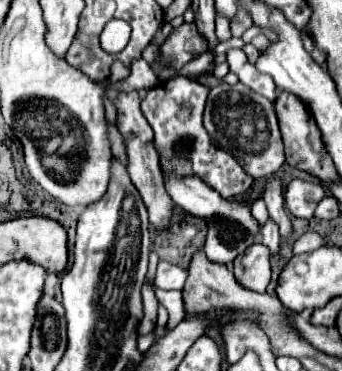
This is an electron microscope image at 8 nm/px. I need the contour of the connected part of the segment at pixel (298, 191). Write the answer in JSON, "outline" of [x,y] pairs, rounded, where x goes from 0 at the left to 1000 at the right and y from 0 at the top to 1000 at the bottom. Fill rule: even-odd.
{"outline":[[[860,482],[842,493],[830,536],[836,536],[836,558],[848,563],[860,585],[906,590],[918,585],[918,569],[947,526],[953,520],[936,499],[912,488],[889,488],[889,482]]]}

